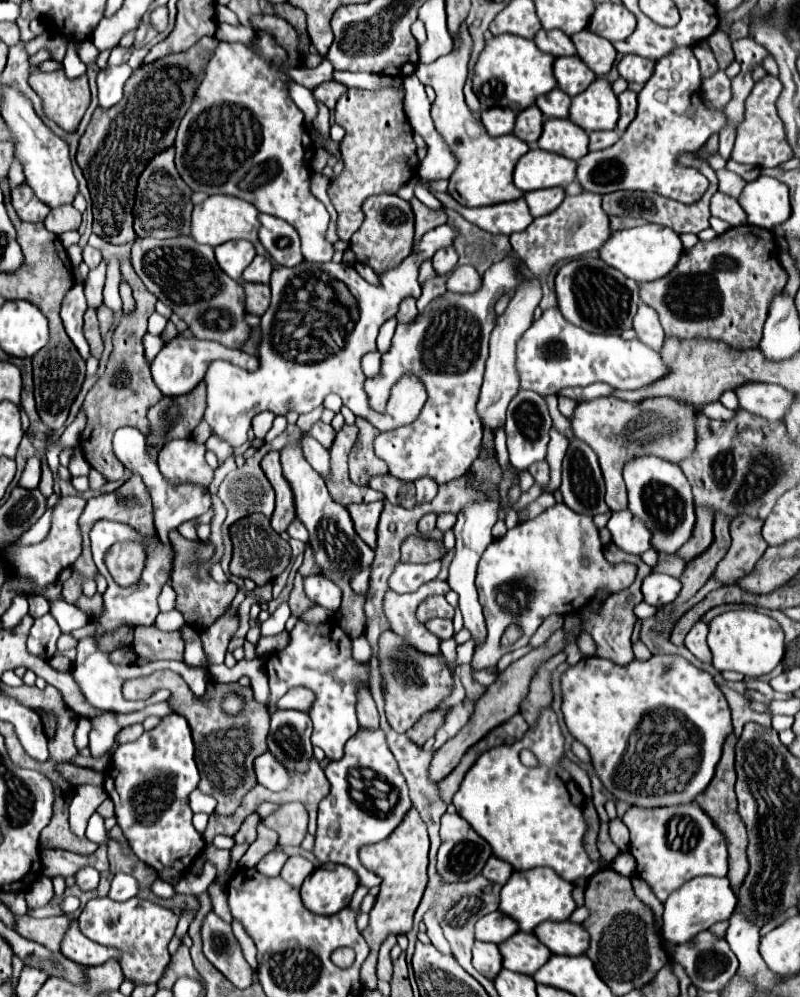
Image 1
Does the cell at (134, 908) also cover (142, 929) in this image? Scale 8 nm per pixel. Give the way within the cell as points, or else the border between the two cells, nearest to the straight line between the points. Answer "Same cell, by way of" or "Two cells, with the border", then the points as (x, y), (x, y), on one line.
Same cell, by way of (140, 919)

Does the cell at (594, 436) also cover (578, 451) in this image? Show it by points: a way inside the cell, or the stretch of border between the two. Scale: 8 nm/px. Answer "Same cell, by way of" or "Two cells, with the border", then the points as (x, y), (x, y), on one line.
Two cells, with the border (574, 434), (578, 437), (578, 440), (583, 440), (597, 454), (598, 462), (606, 485), (605, 501), (606, 504), (609, 506), (610, 512)

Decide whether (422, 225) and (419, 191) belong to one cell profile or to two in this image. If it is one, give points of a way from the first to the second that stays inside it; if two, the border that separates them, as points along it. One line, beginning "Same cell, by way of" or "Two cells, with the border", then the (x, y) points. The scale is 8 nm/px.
Two cells, with the border (415, 197), (416, 199), (419, 199), (424, 205), (426, 205), (426, 207), (432, 209), (433, 211), (439, 211), (441, 209), (444, 209)

